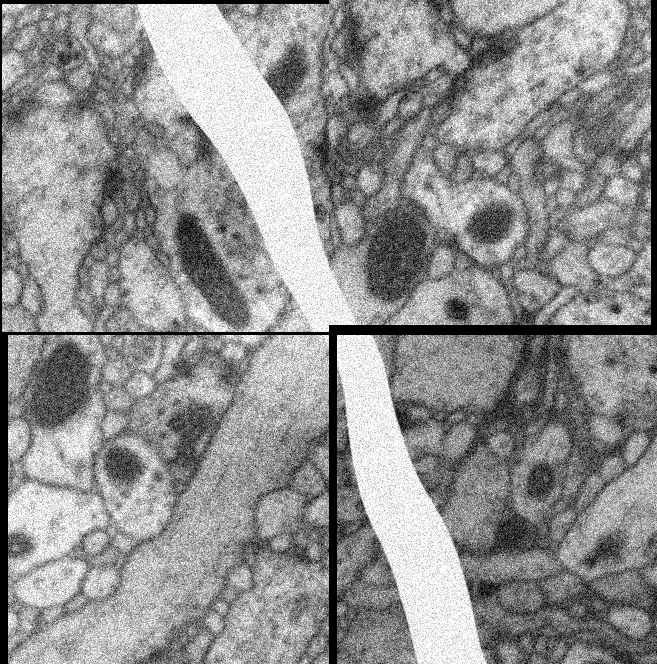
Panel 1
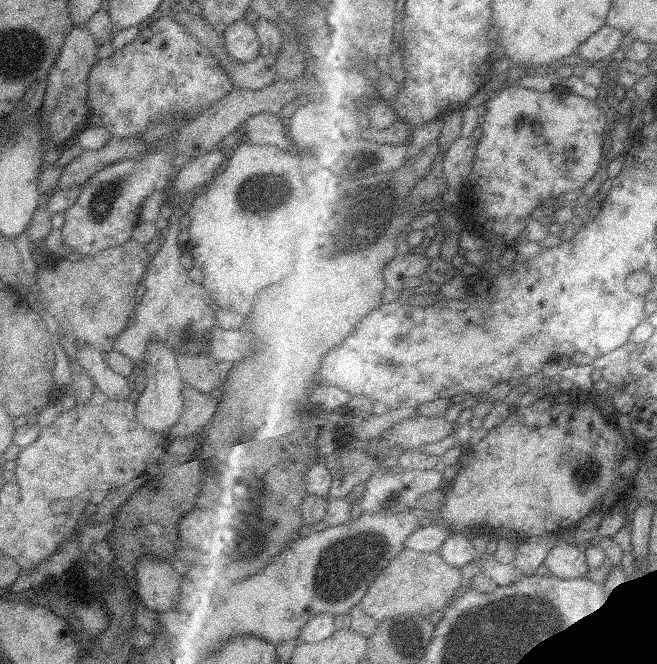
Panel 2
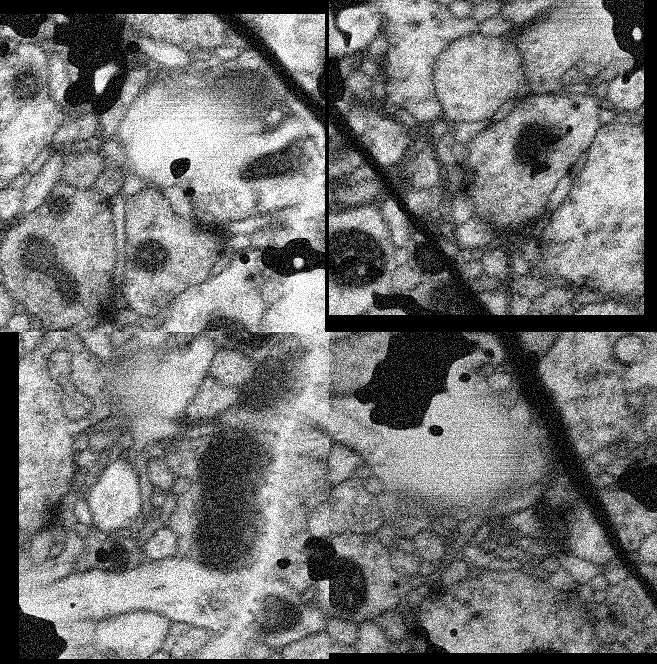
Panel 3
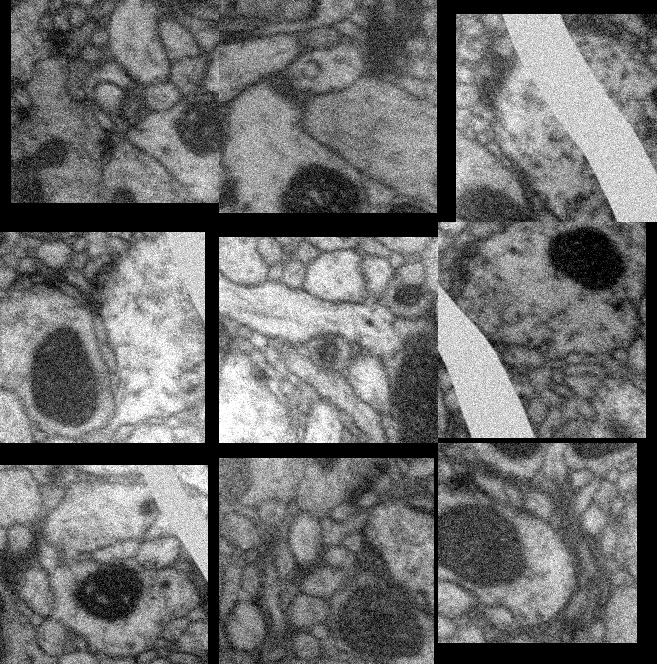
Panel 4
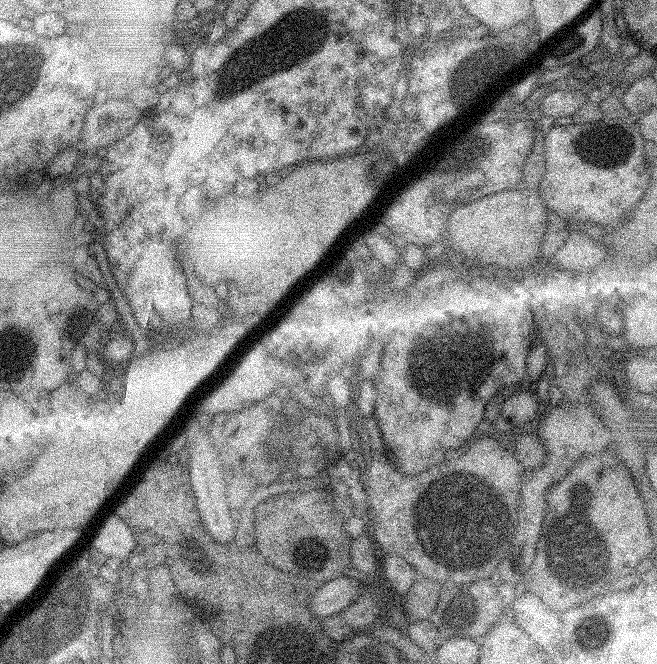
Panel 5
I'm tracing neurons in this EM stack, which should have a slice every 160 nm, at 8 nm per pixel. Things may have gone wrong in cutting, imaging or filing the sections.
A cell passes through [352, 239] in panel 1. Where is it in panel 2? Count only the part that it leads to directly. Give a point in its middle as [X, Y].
[399, 268]

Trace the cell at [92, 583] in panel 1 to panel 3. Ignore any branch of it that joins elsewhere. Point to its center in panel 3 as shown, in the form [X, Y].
[115, 502]

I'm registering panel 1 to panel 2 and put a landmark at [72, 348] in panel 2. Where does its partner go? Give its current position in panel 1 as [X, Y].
[365, 586]

